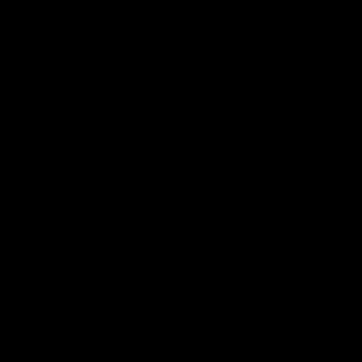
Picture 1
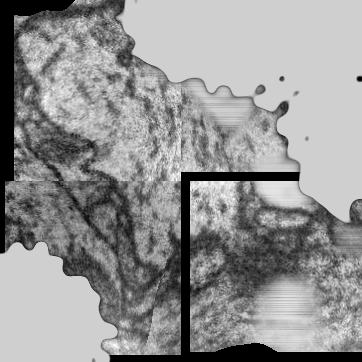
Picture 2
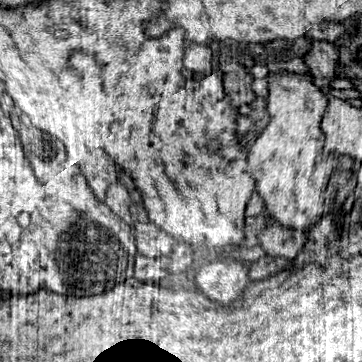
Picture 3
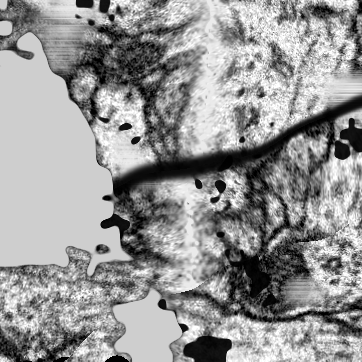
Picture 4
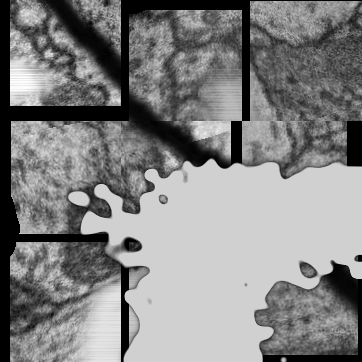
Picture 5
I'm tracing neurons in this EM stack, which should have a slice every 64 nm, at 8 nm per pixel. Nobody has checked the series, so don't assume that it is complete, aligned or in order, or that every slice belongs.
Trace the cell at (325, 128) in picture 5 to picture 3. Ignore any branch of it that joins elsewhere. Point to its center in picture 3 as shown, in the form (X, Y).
(345, 94)

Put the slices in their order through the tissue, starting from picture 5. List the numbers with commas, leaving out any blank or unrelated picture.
5, 4, 3, 2

